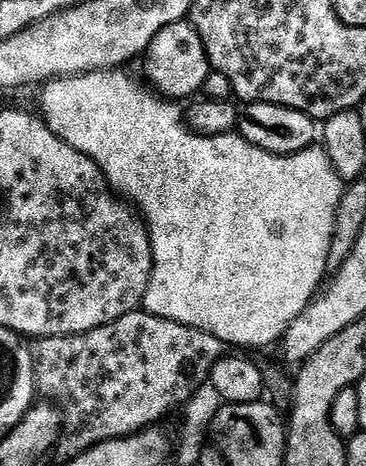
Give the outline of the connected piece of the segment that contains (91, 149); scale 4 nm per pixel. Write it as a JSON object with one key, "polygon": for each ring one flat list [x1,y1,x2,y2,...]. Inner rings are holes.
{"polygon":[[102,71,80,73,77,77,58,77,56,81,48,82,41,91,41,107,45,111,43,120,49,130,59,139,63,139,63,143,75,147,75,151,83,151,83,155,90,157,103,171,113,192,136,206,148,228,149,242,153,248,153,274,143,302,144,312,153,313,157,317,166,317,187,327,195,327,199,331,207,331,215,335,215,339,219,339,226,347,238,345,241,348,238,350,241,351,261,349,264,345,275,344,276,341,278,344,291,327,291,323,295,323,295,319,309,306,310,301,318,296,327,277,327,255,331,251,331,239,335,231,335,211,339,207,339,199,345,193,346,182,342,181,341,176,335,171,324,148,304,149,281,157,278,153,268,153,255,147,255,143,251,143,236,132,218,137,200,137,189,128,186,114,180,104,170,103,154,92,147,93,133,78,128,77,125,71]]}

